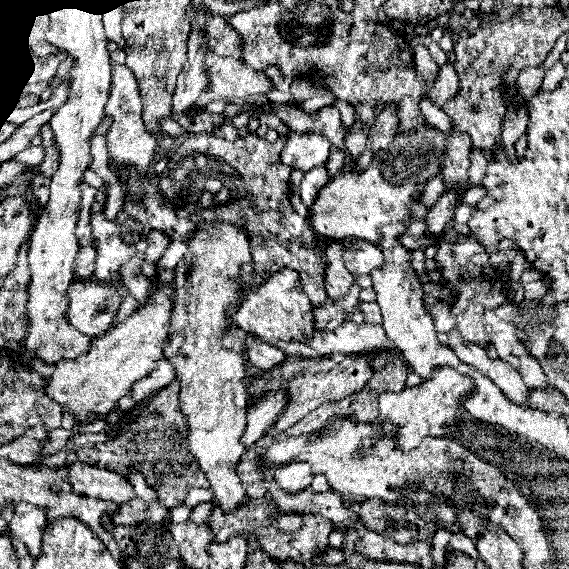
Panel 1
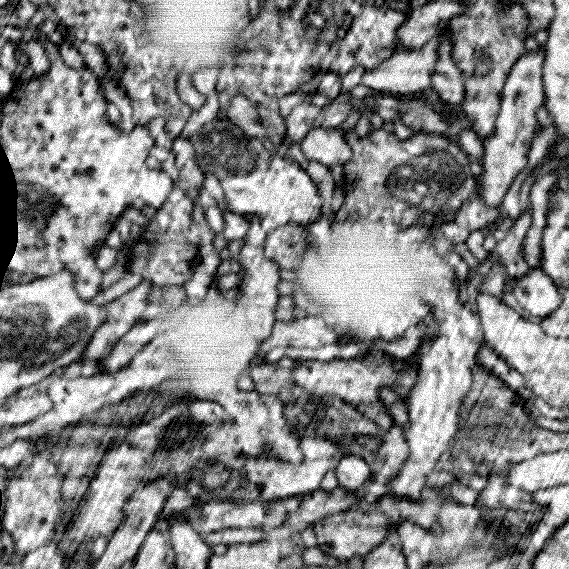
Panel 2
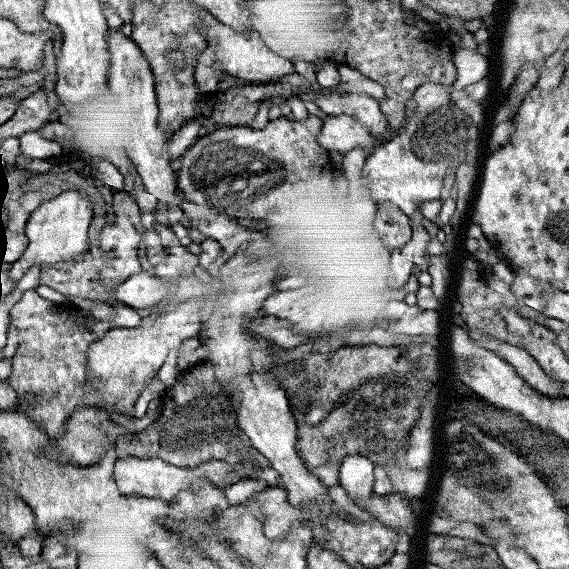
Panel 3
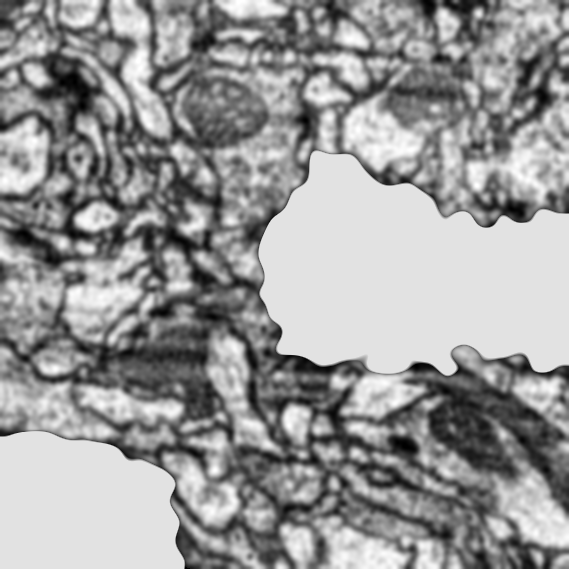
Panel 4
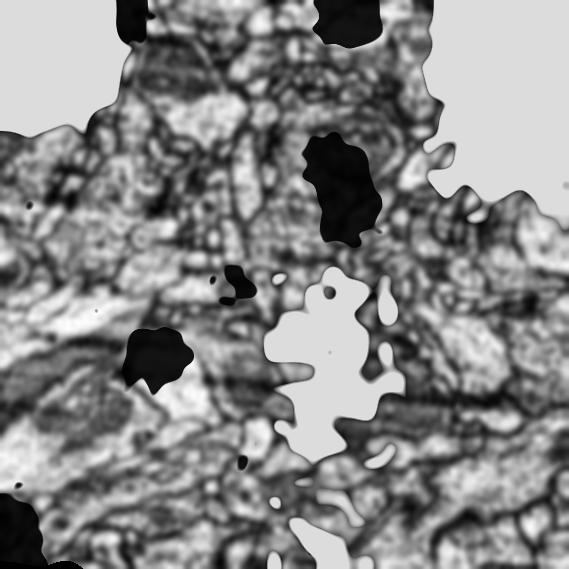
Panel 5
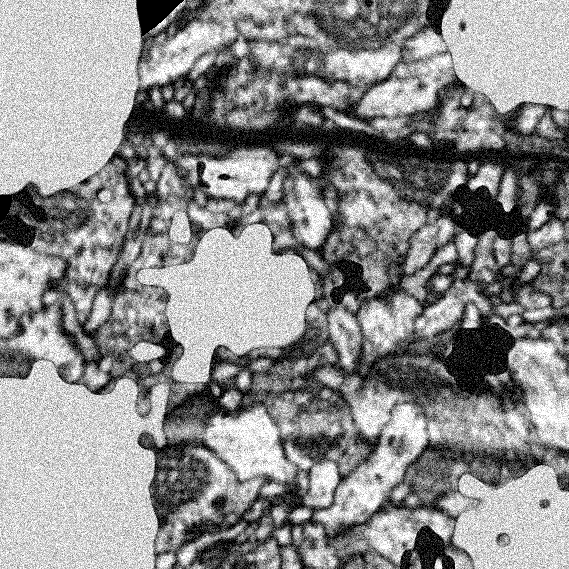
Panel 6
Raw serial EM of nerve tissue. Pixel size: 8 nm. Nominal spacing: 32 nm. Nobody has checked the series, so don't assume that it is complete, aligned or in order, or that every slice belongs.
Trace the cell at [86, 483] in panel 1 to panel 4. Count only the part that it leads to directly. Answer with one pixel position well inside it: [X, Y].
[110, 402]

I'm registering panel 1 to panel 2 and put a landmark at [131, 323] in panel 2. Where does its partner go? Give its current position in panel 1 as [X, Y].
[504, 354]

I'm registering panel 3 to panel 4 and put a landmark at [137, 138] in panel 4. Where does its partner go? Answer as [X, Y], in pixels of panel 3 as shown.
[177, 222]

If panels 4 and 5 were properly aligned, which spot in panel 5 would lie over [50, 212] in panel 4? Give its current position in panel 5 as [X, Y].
[508, 276]

